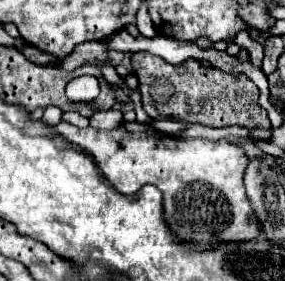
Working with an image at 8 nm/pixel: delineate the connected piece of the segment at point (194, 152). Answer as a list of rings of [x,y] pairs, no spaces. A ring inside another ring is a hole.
[[[60,121],[54,127],[54,131],[58,135],[62,135],[66,141],[78,145],[88,155],[92,155],[96,165],[102,169],[106,179],[116,187],[116,191],[120,191],[124,195],[132,195],[146,183],[156,185],[164,195],[166,221],[168,221],[170,229],[180,239],[188,239],[190,243],[200,243],[200,245],[214,245],[220,241],[242,241],[242,239],[256,239],[262,235],[262,223],[258,223],[256,211],[254,211],[248,195],[244,193],[242,175],[244,175],[248,157],[240,143],[230,143],[224,139],[206,141],[200,137],[196,137],[196,139],[174,137],[174,141],[170,141],[170,139],[164,139],[164,135],[152,131],[150,127],[144,127],[144,123],[138,123],[138,121],[126,123],[124,127],[118,127],[116,131],[100,131],[94,127],[80,129],[72,123]],[[128,125],[142,125],[142,127],[138,127],[136,131],[130,131],[130,129],[126,129]]]

